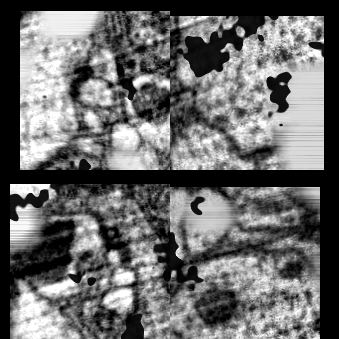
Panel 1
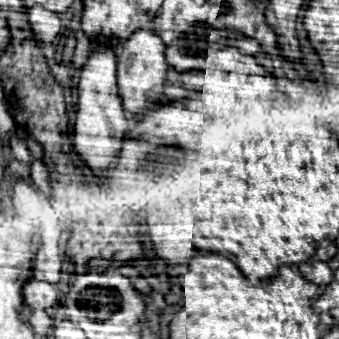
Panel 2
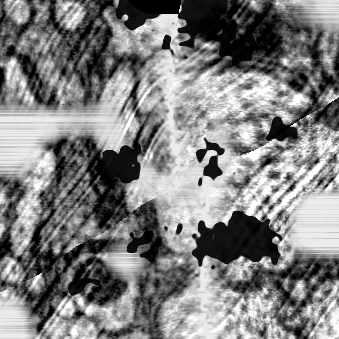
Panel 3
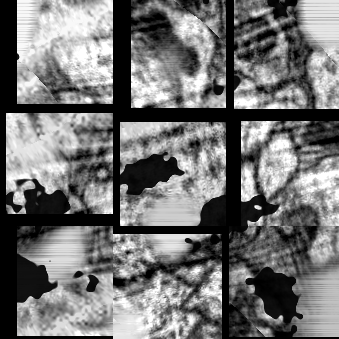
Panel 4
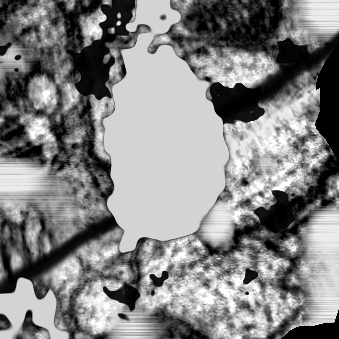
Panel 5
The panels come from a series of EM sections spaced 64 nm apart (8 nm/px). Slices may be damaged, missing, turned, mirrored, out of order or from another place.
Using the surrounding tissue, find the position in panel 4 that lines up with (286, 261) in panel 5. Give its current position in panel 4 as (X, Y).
(190, 286)

